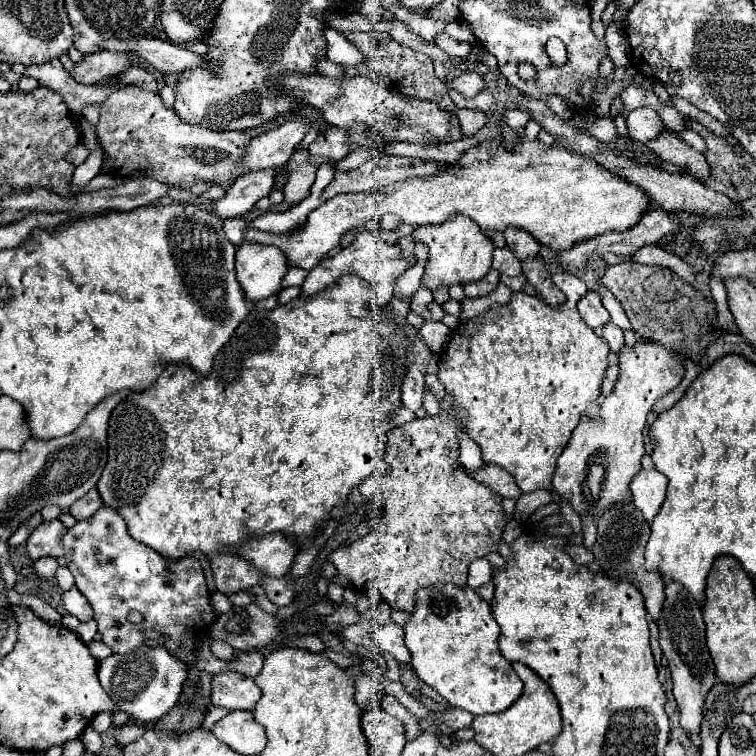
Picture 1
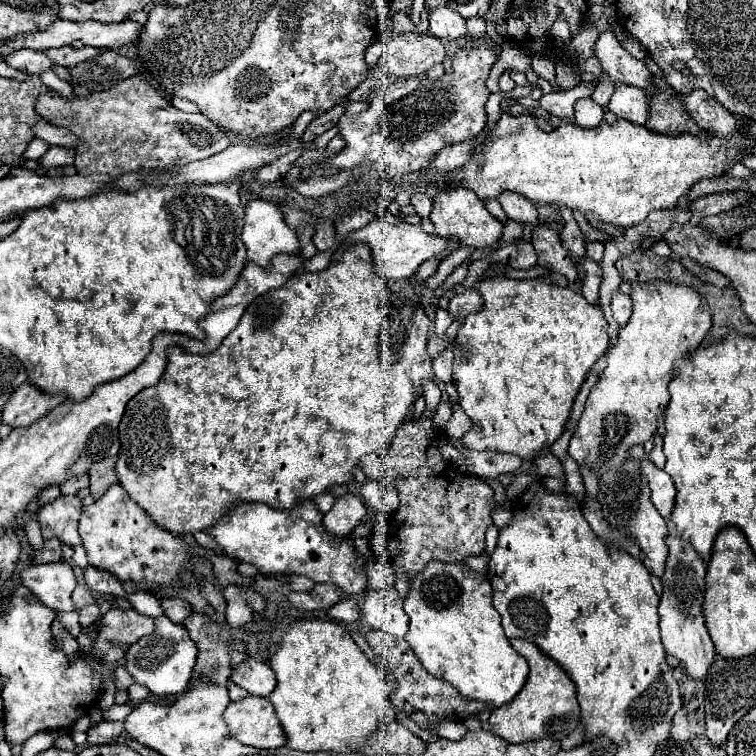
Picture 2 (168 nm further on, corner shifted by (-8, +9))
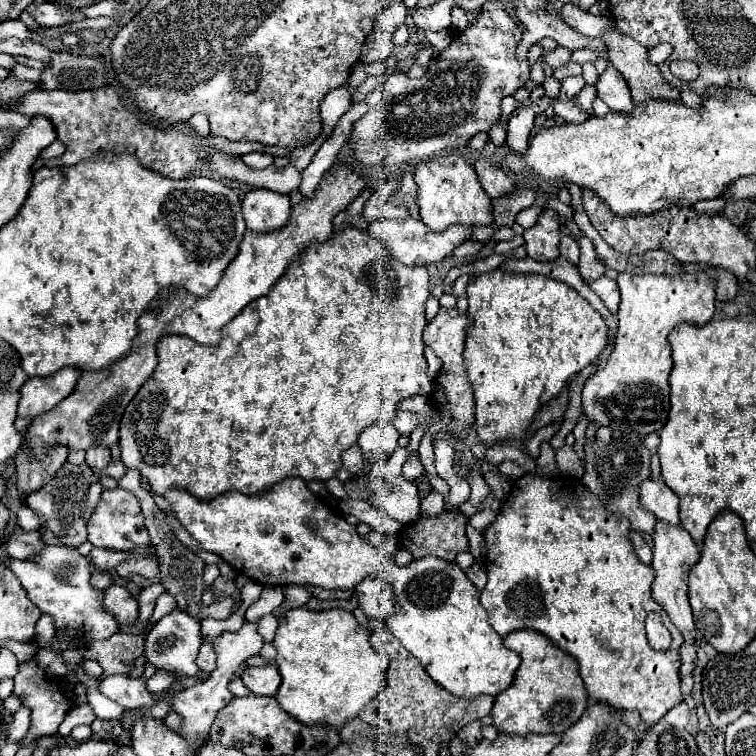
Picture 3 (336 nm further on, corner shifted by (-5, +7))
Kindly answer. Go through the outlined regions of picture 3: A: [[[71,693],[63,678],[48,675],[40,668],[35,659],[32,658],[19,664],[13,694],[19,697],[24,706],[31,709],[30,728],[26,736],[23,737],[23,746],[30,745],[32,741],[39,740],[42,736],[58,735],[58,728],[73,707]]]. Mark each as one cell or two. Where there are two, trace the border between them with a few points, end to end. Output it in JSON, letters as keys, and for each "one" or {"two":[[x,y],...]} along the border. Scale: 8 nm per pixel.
{"A":"one"}

